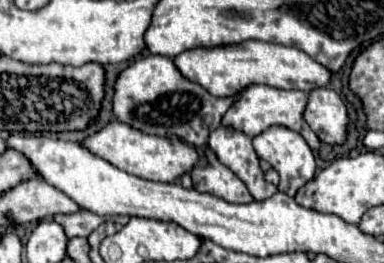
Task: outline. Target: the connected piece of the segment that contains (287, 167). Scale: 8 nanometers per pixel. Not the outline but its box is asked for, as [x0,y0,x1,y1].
[253,127,317,197]

